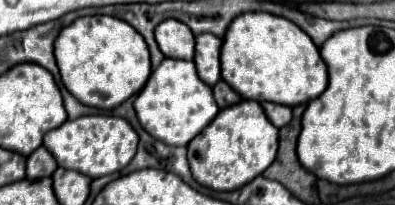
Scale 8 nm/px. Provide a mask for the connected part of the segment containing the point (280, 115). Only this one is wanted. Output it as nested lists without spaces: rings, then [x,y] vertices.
[[[262,103],[268,119],[276,125],[276,127],[284,127],[290,123],[292,119],[292,107],[284,107],[278,103]]]

